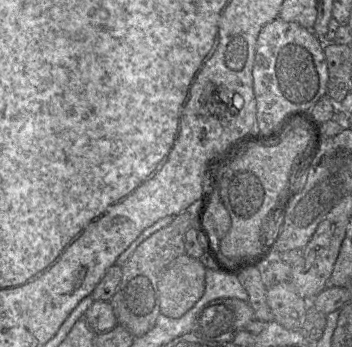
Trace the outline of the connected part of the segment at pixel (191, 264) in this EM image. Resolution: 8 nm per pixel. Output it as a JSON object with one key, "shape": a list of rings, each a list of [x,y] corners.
{"shape":[[[187,254],[174,259],[158,281],[160,313],[168,318],[177,319],[188,312],[204,293],[206,269],[200,259]]]}

